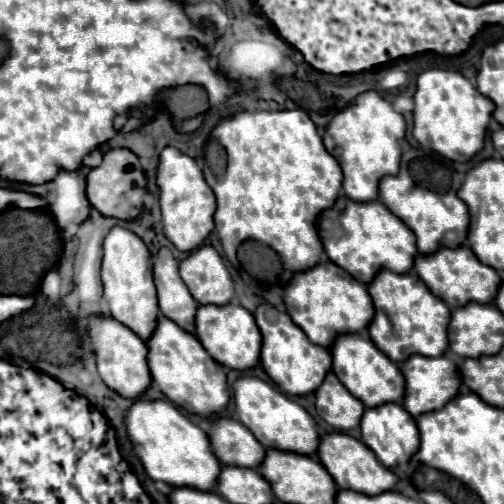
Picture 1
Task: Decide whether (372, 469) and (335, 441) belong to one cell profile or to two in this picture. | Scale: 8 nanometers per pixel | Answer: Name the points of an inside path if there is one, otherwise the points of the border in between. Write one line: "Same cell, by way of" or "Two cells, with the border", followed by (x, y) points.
Same cell, by way of (369, 459)

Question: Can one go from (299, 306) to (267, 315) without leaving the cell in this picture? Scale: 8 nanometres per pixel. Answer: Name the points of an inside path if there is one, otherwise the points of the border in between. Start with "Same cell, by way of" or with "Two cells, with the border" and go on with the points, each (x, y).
Two cells, with the border (285, 311), (290, 315), (294, 324), (297, 324), (314, 344), (329, 348)

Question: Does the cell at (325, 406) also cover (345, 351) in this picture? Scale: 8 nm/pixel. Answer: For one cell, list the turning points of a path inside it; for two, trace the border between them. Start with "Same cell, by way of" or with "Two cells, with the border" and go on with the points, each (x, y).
Two cells, with the border (331, 371), (364, 404), (365, 408)

